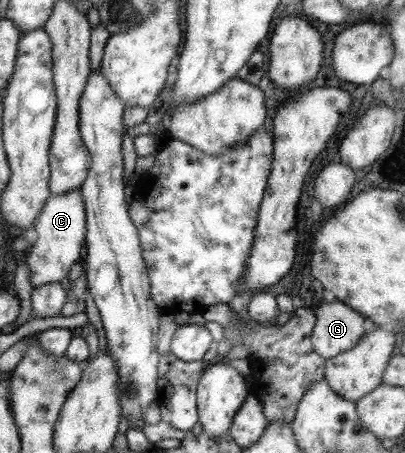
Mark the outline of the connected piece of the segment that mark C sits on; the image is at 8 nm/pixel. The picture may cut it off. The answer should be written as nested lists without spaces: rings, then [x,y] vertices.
[[[70,190],[67,194],[49,194],[41,213],[32,223],[37,238],[25,258],[32,288],[48,285],[50,282],[60,282],[62,277],[67,276],[72,263],[81,261],[85,246],[85,220],[84,205],[79,190]]]

